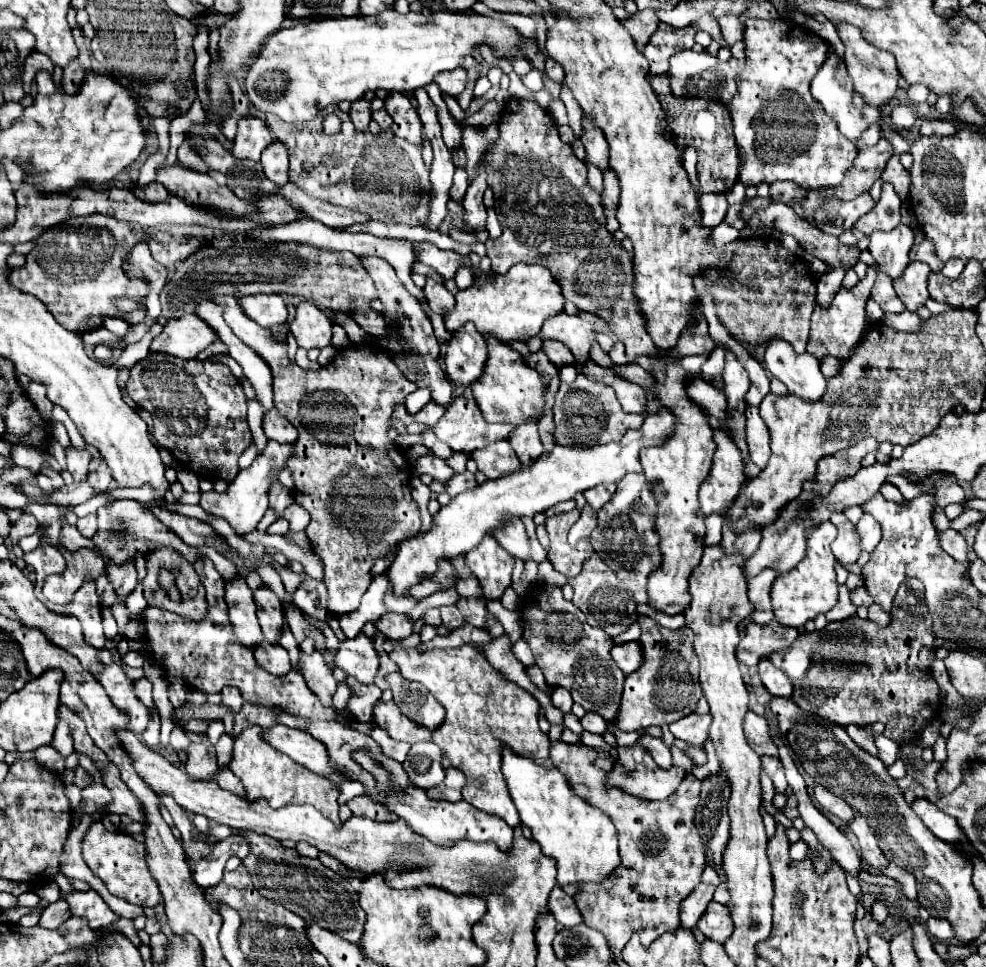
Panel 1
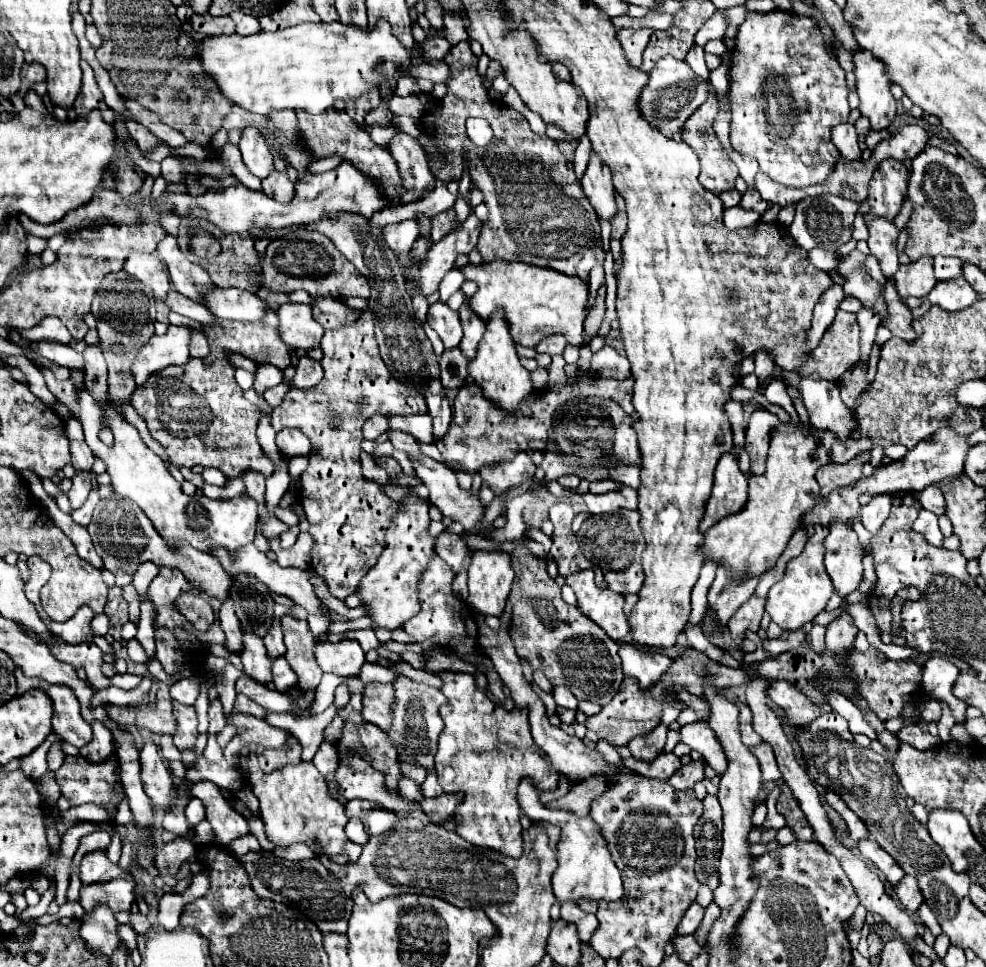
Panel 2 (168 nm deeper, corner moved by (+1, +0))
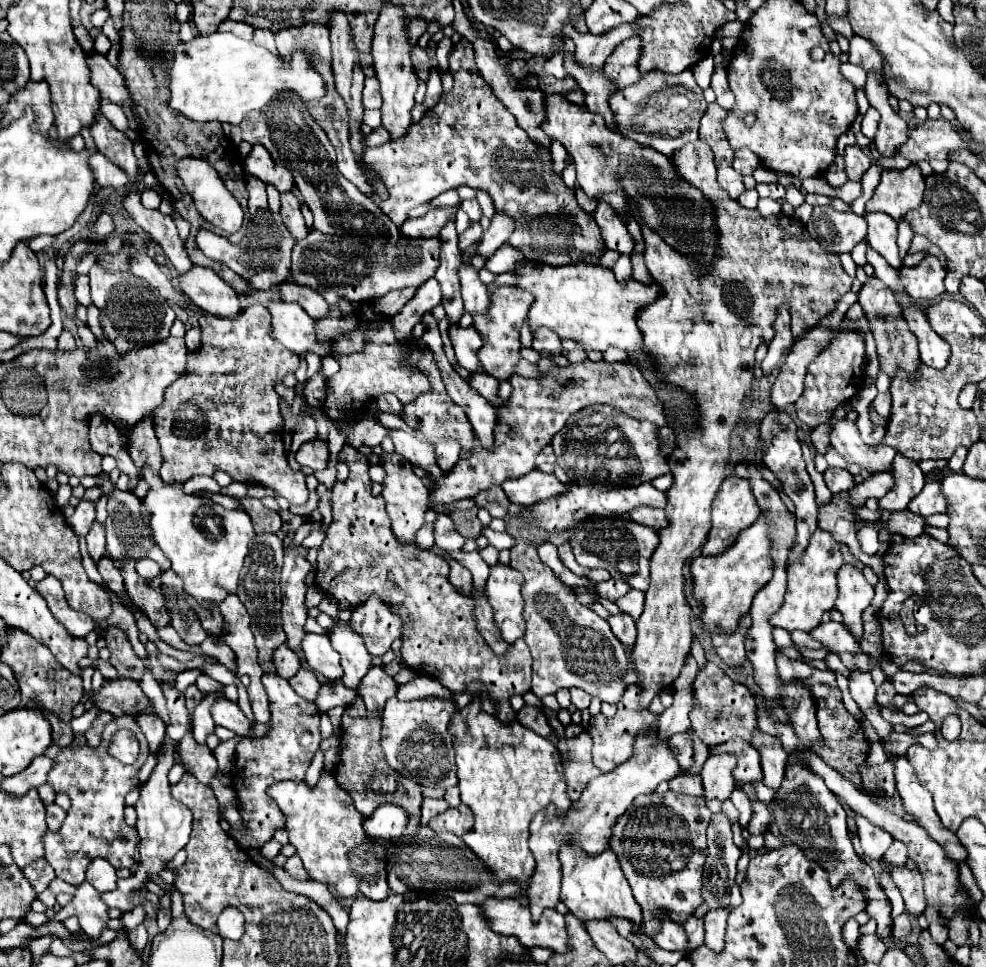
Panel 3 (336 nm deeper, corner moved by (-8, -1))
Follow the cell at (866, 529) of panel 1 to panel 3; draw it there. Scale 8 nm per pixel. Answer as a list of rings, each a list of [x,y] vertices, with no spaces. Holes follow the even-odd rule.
[[[899,452],[893,460],[893,476],[895,476],[895,488],[891,488],[891,492],[887,492],[887,496],[879,500],[879,508],[887,512],[905,510],[909,500],[915,498],[915,494],[919,494],[925,486],[925,474],[917,466],[917,462],[907,460]]]

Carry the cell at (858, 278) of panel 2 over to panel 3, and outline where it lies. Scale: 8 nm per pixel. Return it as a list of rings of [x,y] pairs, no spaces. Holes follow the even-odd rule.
[[[871,276],[869,282],[861,288],[861,292],[857,296],[859,296],[861,308],[867,312],[869,326],[871,326],[871,332],[877,342],[877,356],[879,356],[881,372],[885,372],[889,376],[889,380],[895,378],[897,368],[903,368],[905,372],[915,372],[915,368],[921,362],[919,350],[917,350],[917,338],[911,334],[911,330],[907,328],[907,322],[901,318],[901,310],[897,306],[893,292],[881,280]]]

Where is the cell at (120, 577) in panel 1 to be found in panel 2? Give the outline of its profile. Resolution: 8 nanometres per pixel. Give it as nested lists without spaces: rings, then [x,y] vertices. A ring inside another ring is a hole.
[[[114,585],[108,591],[108,603],[106,603],[106,613],[110,617],[110,635],[120,641],[122,635],[122,625],[128,621],[128,601],[122,597],[122,587]]]

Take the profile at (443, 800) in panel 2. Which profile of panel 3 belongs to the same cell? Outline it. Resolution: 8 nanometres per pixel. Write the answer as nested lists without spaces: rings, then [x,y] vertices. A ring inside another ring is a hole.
[[[459,804],[457,808],[449,808],[431,820],[429,828],[433,832],[469,832],[473,828],[473,812],[469,806]]]

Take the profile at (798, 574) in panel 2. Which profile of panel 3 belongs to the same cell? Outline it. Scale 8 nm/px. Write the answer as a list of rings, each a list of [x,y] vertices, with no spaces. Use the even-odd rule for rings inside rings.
[[[817,528],[815,534],[811,536],[809,546],[805,548],[803,556],[787,568],[789,584],[787,584],[785,600],[783,600],[781,608],[771,616],[769,622],[773,626],[785,628],[789,632],[793,632],[793,630],[811,632],[813,628],[817,628],[821,622],[821,616],[835,608],[835,596],[837,596],[835,576],[841,566],[843,566],[843,558],[839,552],[839,542],[829,532],[823,532]]]

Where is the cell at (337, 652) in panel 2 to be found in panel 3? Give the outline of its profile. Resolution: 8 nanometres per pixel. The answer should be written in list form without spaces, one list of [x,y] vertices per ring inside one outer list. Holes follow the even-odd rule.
[[[305,634],[301,650],[305,662],[315,674],[327,680],[339,680],[343,676],[343,668],[339,664],[339,652],[331,648],[327,634]]]

